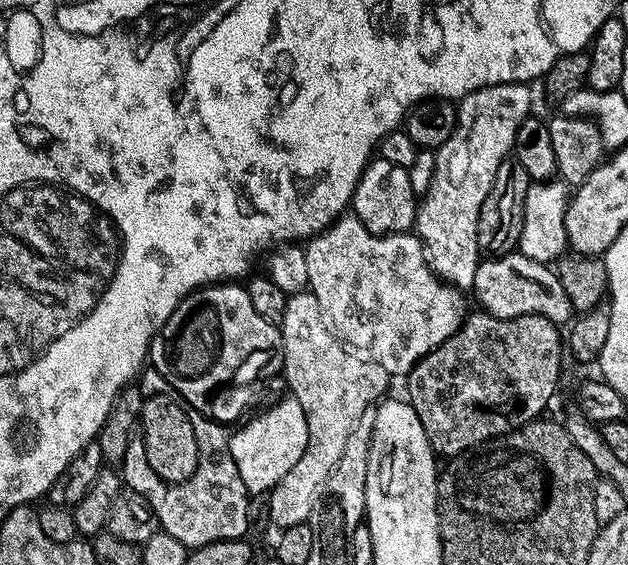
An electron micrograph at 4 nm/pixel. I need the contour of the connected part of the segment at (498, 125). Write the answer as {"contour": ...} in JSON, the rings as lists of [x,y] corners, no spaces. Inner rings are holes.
{"contour":[[[524,83],[487,85],[459,98],[456,126],[453,127],[452,134],[445,139],[444,149],[435,150],[436,166],[432,169],[432,181],[428,189],[423,190],[416,207],[414,233],[424,246],[428,264],[441,281],[455,285],[461,291],[471,290],[474,271],[482,260],[478,247],[478,211],[482,211],[486,195],[490,195],[490,187],[494,183],[494,175],[498,175],[498,167],[512,153],[512,144],[518,135],[518,127],[533,112],[532,93],[528,89],[531,88]]]}

